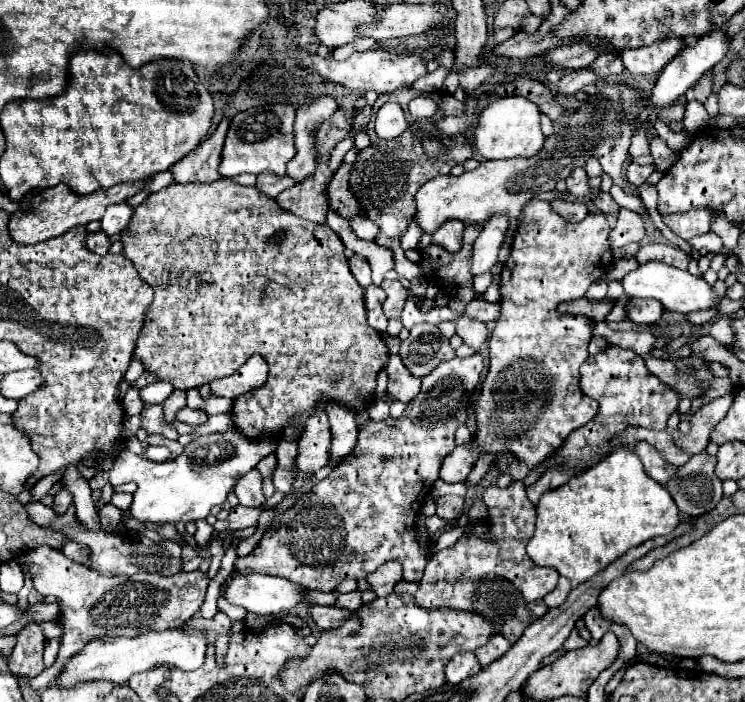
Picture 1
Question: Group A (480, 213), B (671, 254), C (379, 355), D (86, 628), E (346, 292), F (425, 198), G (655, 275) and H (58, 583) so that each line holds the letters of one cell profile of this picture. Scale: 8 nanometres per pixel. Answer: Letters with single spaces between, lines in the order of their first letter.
A F
B
C E
D H
G

